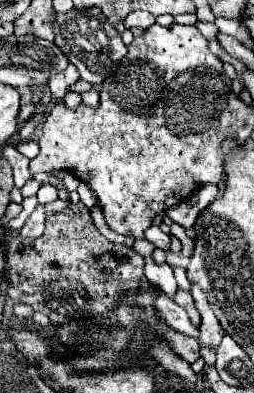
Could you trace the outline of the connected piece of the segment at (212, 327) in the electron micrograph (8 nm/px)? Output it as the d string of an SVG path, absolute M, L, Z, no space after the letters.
M191 284L191 296L195 298L195 306L201 314L201 324L199 324L199 330L201 330L201 338L199 338L199 344L201 346L211 346L211 348L217 348L217 344L221 342L221 338L225 336L219 320L215 318L209 302L207 302L207 296L201 292L201 288L197 284Z

